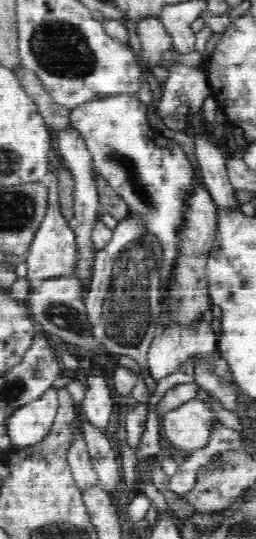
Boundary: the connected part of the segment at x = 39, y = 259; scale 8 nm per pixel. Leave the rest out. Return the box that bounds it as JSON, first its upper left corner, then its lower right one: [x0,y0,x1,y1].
[26,166,80,291]

